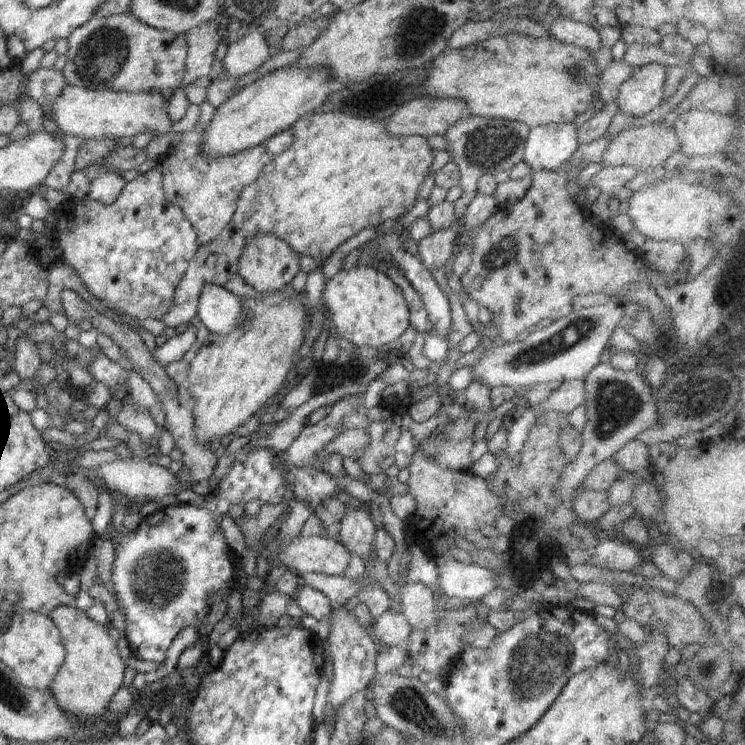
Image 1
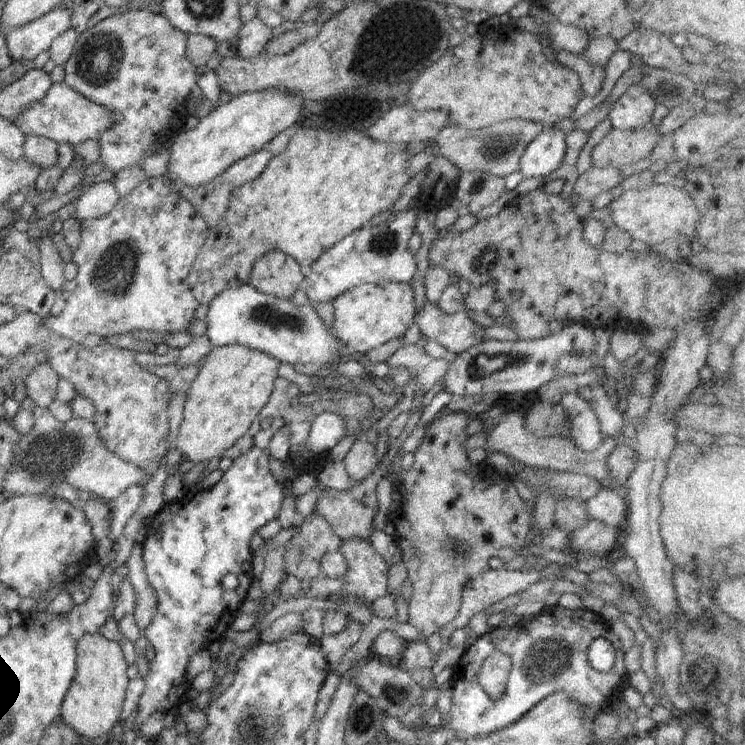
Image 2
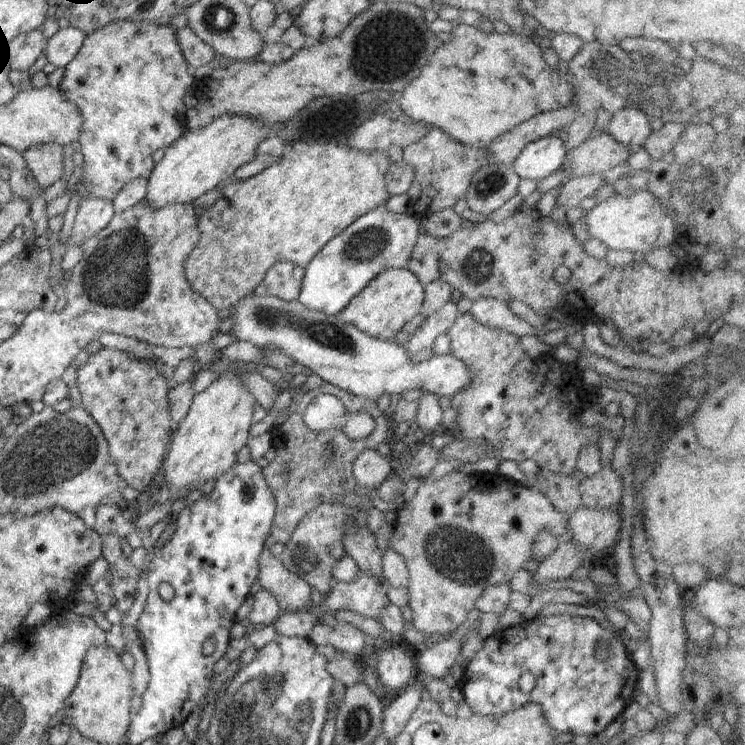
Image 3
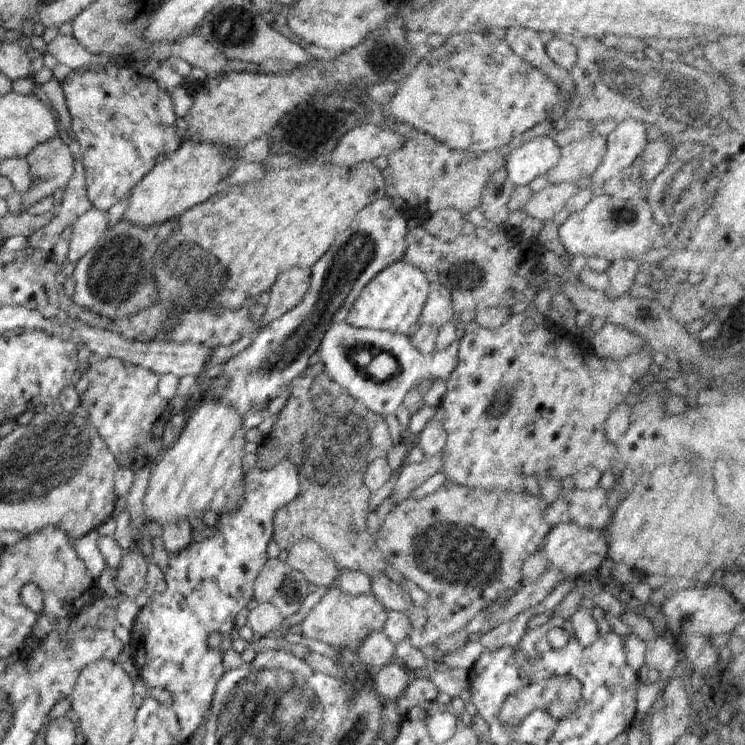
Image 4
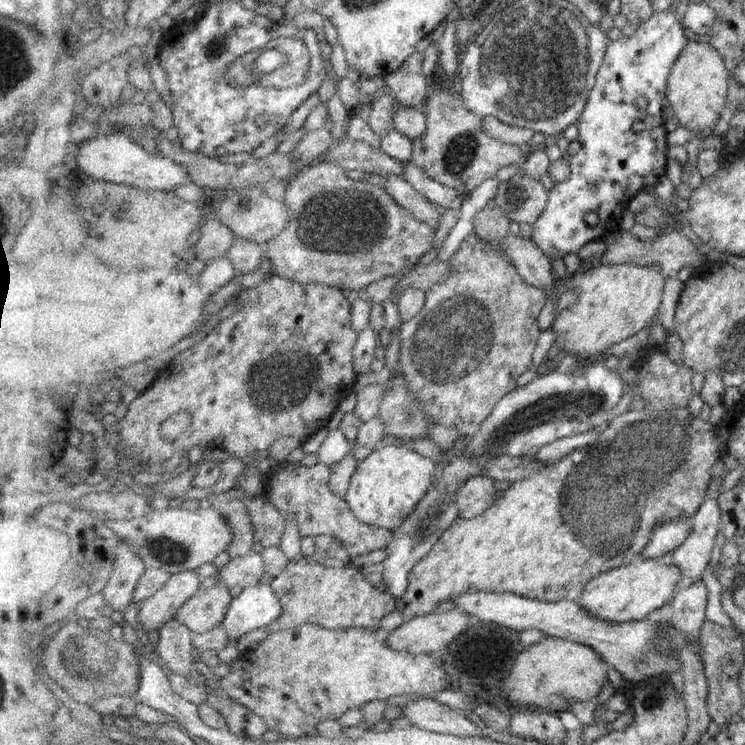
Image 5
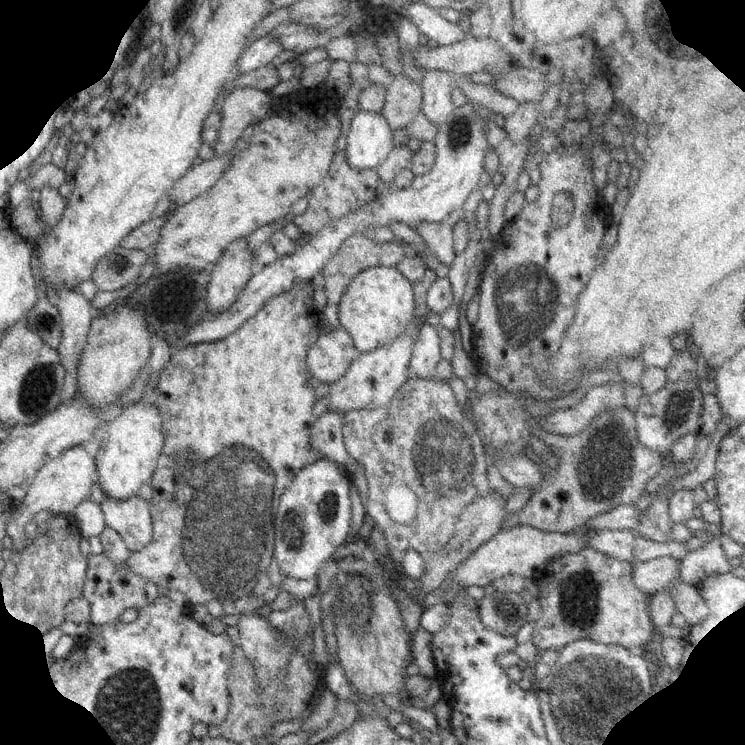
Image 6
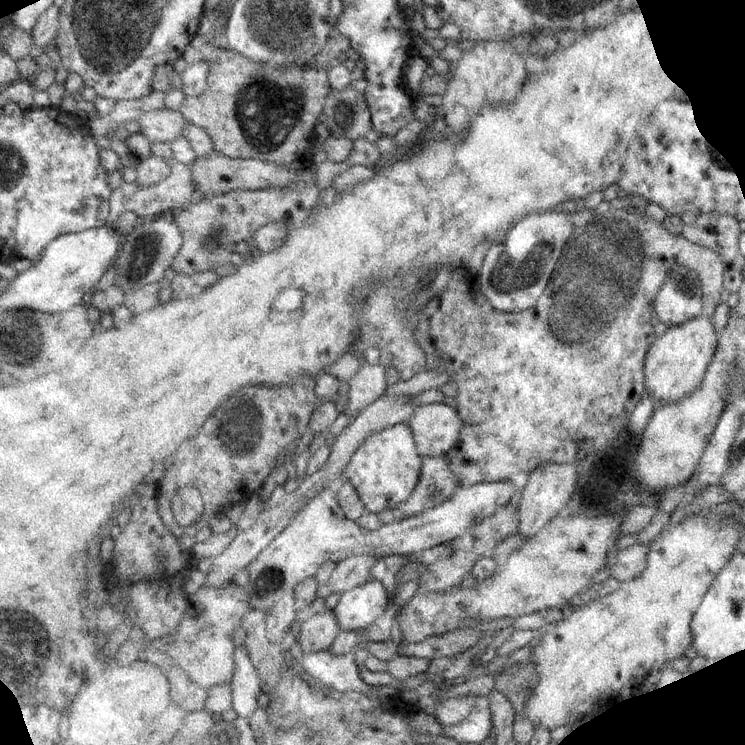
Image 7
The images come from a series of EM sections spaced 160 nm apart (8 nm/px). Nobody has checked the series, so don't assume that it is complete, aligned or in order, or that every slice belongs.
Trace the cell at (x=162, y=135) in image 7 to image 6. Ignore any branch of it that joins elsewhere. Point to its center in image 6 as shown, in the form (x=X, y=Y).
(x=652, y=575)

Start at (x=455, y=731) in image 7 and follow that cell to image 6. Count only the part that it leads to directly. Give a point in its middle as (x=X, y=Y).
(x=258, y=53)

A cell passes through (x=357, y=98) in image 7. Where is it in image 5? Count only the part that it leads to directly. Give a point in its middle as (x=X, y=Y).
(x=522, y=199)

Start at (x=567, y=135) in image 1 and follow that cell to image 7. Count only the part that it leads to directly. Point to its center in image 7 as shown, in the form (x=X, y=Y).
(x=362, y=605)

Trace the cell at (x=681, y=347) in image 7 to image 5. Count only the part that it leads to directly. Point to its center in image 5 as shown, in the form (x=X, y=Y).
(x=625, y=594)

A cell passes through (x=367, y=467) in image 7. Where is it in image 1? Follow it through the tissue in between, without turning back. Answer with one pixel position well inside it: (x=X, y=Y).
(x=367, y=308)

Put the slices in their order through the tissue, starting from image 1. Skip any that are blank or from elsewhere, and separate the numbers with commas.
1, 2, 3, 4, 5, 6, 7

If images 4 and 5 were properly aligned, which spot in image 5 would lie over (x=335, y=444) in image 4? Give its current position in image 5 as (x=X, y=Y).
(x=455, y=343)

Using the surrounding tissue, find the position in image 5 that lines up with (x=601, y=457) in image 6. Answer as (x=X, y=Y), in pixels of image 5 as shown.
(x=344, y=225)

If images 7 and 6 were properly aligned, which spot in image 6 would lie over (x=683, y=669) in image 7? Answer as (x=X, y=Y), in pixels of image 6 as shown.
(x=35, y=184)

